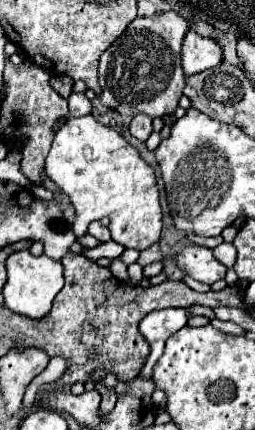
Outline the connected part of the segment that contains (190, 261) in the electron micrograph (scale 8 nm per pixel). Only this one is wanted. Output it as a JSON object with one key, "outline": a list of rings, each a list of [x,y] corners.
{"outline":[[[188,245],[180,253],[176,253],[176,265],[186,275],[190,275],[196,281],[212,285],[214,281],[222,279],[226,275],[226,267],[214,257],[212,249]]]}

